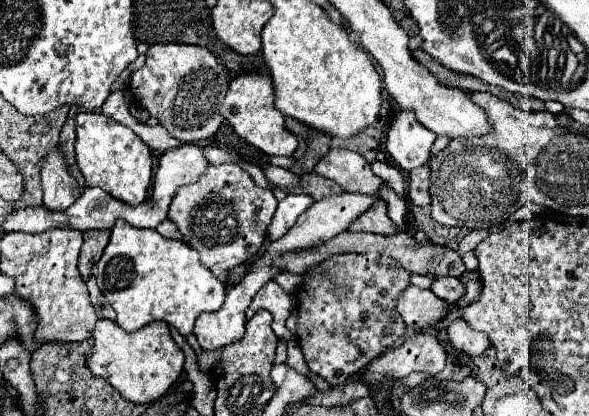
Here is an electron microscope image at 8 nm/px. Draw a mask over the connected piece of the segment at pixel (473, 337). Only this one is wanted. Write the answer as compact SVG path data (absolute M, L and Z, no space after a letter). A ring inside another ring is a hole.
M457 319L455 323L449 325L447 335L449 335L451 345L453 345L457 351L467 353L469 357L477 357L477 355L481 355L481 353L491 345L485 333L473 331L473 329L467 327L467 323L463 323L461 319Z

